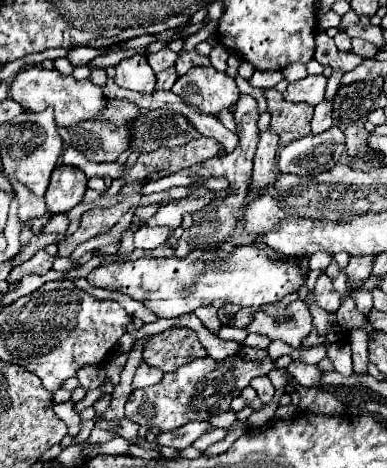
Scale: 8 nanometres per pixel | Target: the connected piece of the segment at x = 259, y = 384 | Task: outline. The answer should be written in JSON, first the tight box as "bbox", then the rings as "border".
{"bbox":[249,377,275,403],"border":[[[255,377],[251,383],[249,383],[255,391],[257,391],[257,397],[263,401],[263,403],[269,403],[275,395],[275,387],[273,383],[269,381],[269,377]]]}

